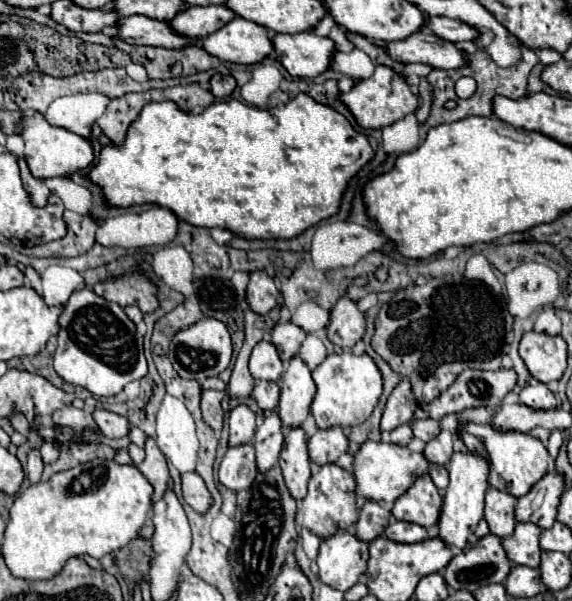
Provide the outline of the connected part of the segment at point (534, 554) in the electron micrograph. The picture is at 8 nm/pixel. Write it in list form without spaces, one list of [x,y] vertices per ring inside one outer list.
[[[531,522],[517,524],[515,532],[501,540],[507,558],[513,564],[537,568],[539,566],[539,554],[541,554],[541,550],[539,550],[539,534],[541,534],[541,530]]]

